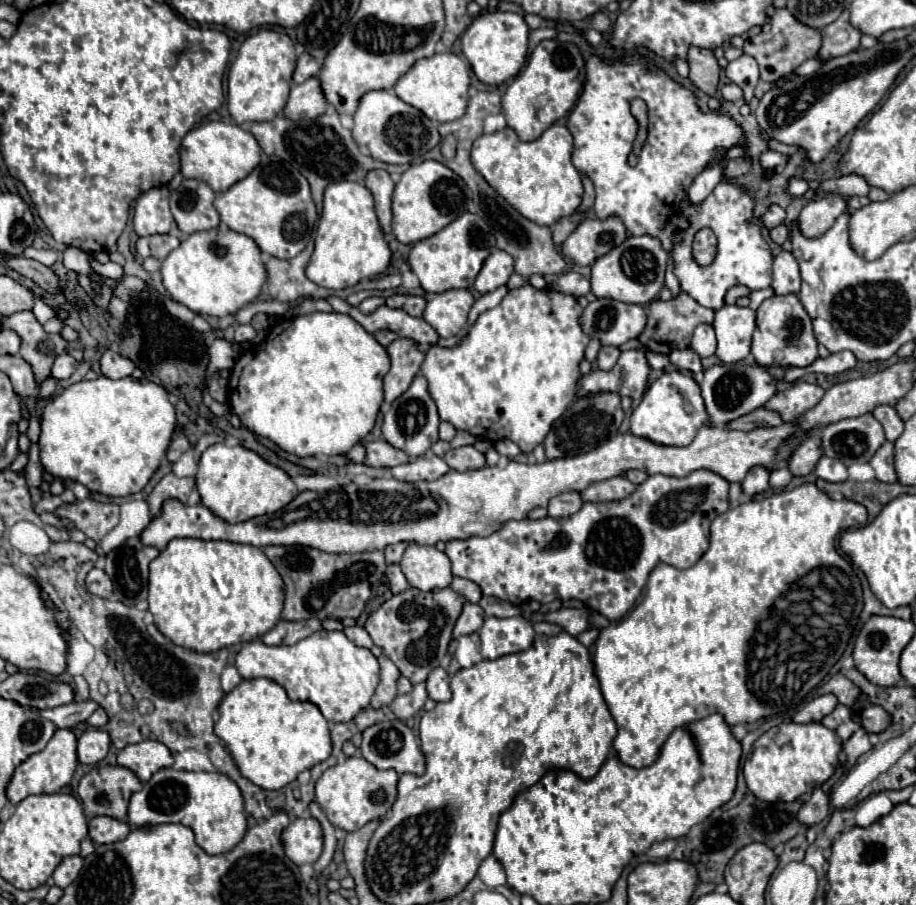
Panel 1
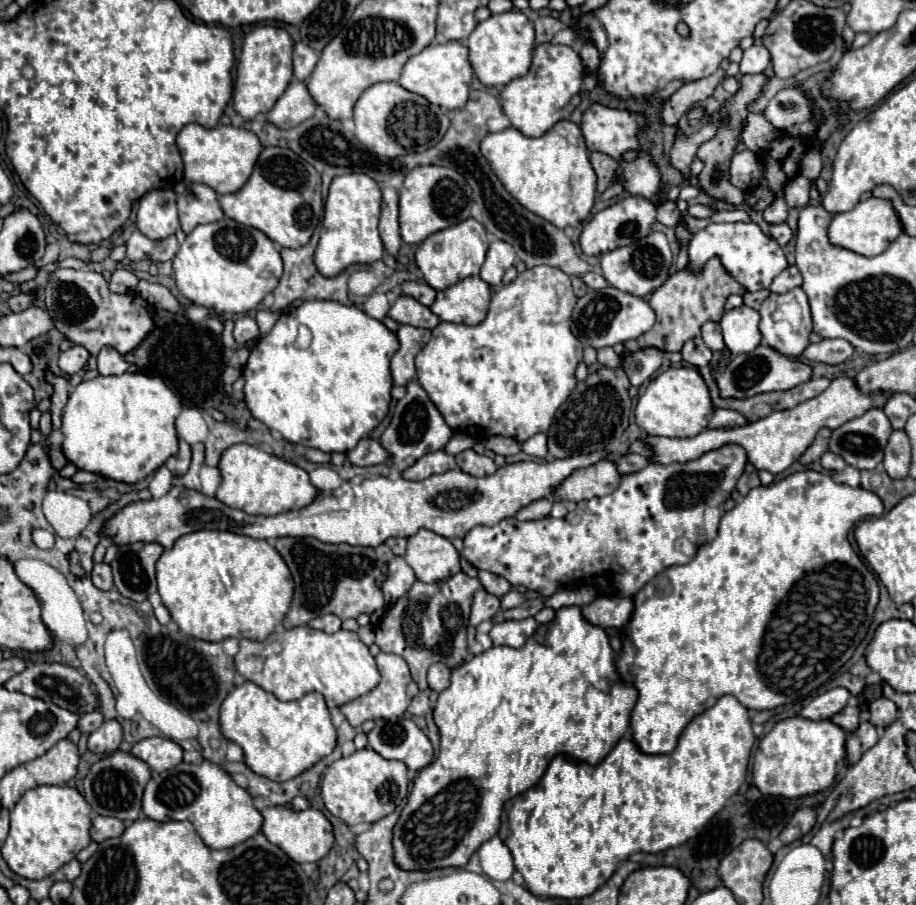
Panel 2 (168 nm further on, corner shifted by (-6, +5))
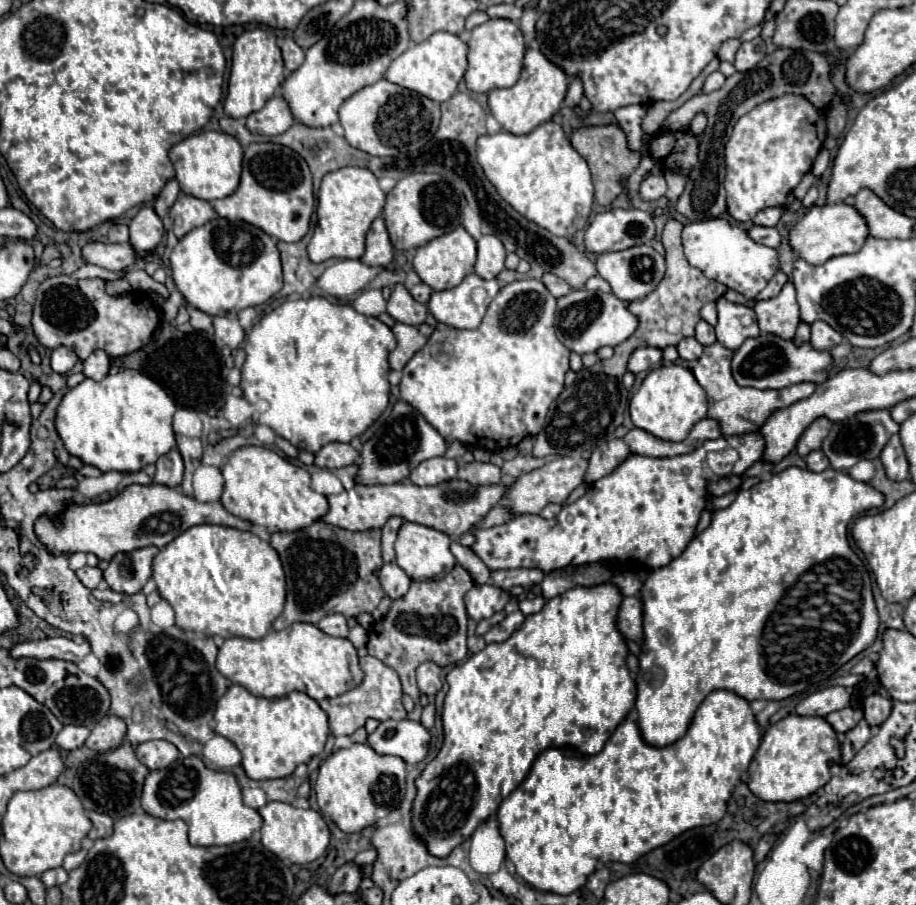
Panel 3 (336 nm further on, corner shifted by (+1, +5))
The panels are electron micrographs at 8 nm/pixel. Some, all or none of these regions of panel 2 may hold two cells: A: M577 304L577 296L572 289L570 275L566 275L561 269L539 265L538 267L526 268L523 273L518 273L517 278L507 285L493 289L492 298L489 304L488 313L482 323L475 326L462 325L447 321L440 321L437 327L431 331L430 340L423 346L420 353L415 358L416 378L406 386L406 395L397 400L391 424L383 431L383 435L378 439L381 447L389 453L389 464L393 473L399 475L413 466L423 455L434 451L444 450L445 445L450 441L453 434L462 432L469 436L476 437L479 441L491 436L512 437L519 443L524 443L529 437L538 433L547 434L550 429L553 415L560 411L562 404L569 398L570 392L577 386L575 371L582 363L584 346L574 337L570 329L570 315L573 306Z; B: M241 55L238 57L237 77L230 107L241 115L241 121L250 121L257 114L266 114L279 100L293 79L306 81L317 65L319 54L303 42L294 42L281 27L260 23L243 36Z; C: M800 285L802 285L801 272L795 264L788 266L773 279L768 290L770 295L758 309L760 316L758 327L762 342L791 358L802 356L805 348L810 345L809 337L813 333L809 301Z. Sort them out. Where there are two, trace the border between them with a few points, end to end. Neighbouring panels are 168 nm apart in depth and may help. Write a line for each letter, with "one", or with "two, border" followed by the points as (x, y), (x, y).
A: two, border (414, 379), (418, 382), (444, 421), (455, 432)
B: two, border (294, 42), (291, 53), (294, 78)
C: two, border (800, 286), (783, 293), (770, 293)

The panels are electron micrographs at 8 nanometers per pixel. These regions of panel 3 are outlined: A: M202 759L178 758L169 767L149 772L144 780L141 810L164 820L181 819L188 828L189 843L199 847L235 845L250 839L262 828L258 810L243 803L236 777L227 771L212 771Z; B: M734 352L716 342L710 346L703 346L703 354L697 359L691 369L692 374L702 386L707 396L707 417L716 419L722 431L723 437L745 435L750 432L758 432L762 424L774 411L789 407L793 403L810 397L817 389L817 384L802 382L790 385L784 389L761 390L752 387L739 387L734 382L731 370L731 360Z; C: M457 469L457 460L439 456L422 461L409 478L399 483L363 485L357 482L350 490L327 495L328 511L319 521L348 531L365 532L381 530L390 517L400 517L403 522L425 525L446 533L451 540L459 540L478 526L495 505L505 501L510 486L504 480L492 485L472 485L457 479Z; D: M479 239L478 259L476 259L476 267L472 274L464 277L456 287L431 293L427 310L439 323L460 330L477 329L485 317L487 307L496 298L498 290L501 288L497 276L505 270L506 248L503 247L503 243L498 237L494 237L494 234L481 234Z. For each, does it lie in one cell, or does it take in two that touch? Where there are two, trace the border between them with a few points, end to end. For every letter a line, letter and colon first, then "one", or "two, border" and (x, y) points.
A: one
B: one
C: two, border (456, 477), (427, 485), (415, 484), (409, 478)
D: two, border (473, 271), (482, 278), (496, 278)

